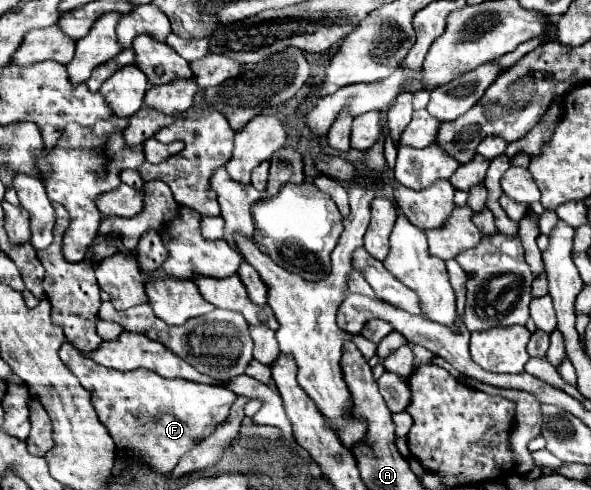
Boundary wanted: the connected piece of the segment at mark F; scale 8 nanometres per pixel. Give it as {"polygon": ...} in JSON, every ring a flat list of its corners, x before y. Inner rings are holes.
{"polygon":[[69,342,61,346,59,354,63,364,79,378,81,386,91,392,95,412,119,448,121,460,113,468,113,474,123,470,123,460,129,456,139,456,155,472,169,474,183,454,205,440,217,424,225,422,229,406,235,400,231,390,181,378,167,380,145,368,133,372,113,372,85,358]]}

